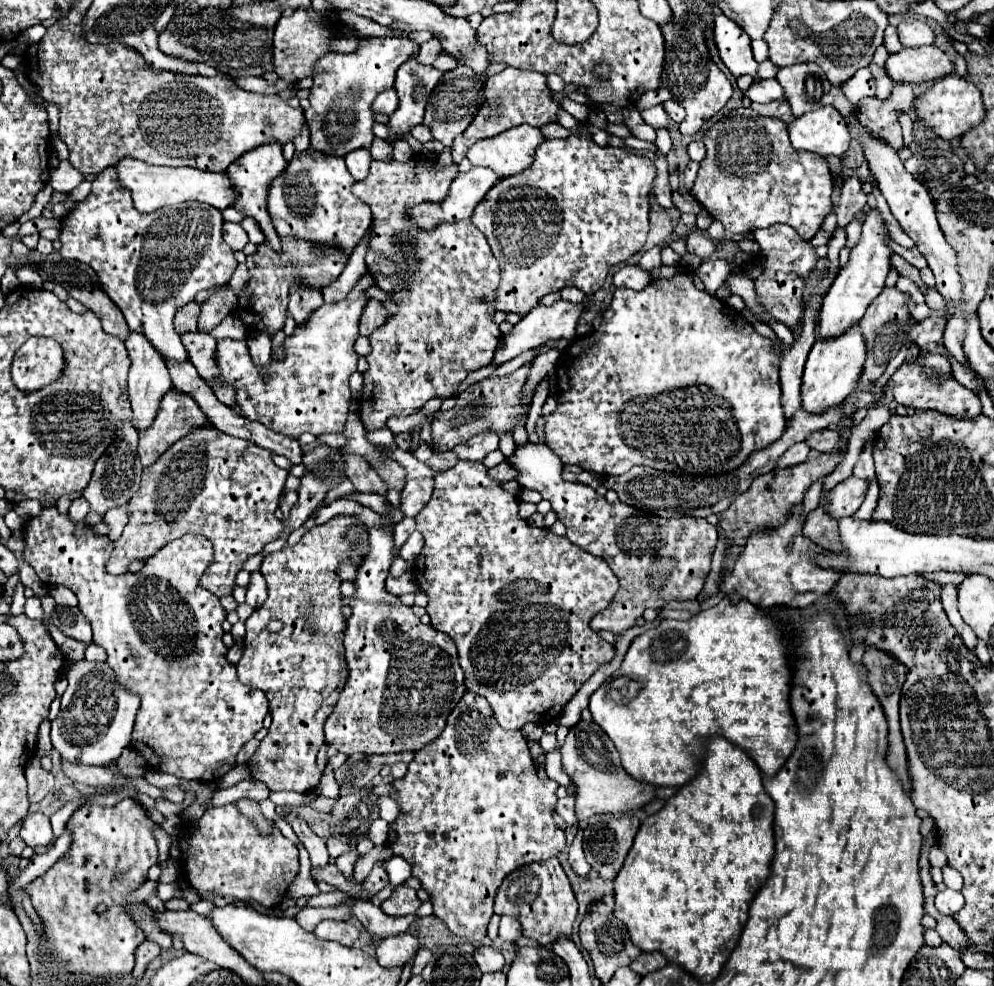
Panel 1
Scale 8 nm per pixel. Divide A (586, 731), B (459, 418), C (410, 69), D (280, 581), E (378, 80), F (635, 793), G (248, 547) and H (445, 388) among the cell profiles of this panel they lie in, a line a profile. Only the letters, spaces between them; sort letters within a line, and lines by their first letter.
A F
B
C
D
E
G
H

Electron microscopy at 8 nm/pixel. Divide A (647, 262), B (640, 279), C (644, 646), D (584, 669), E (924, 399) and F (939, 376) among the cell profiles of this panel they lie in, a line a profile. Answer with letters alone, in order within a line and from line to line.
A
B
C
D
E F

